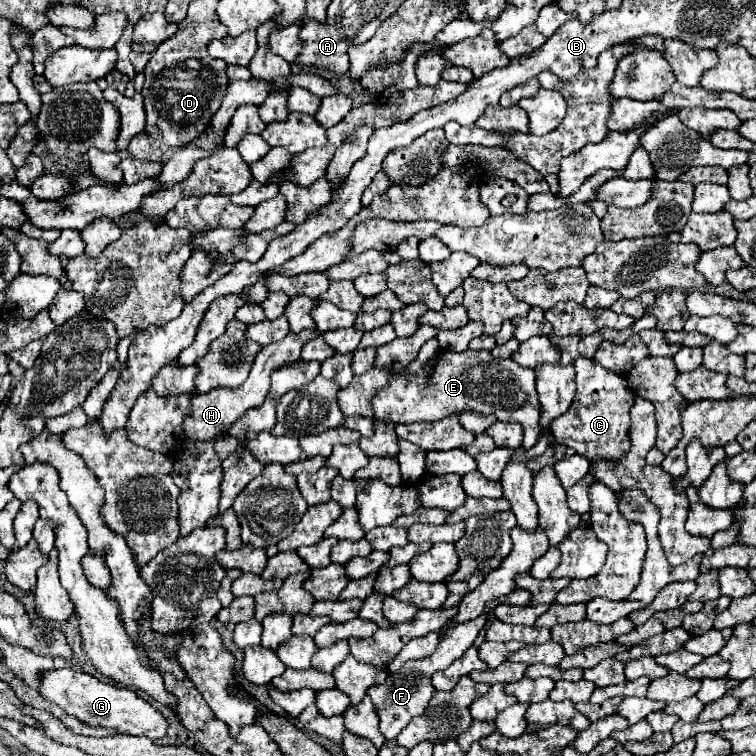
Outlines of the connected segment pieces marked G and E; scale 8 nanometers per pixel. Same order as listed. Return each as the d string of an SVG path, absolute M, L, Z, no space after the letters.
M72 667L52 669L40 677L38 693L60 705L68 715L88 723L88 727L106 727L122 735L146 735L150 739L162 739L166 735L166 719L158 709L154 709L148 701L144 701L136 691L116 687L112 683L104 683L90 673L76 671Z
M490 351L436 353L416 373L398 373L390 383L376 391L372 399L374 419L382 423L436 421L460 411L480 411L496 415L498 421L518 421L524 427L522 447L532 447L540 437L540 403L536 399L536 375L532 369L518 367L512 359L494 357Z

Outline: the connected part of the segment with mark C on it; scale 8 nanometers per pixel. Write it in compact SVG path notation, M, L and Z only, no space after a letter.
M580 357L574 361L574 367L578 391L566 415L560 415L552 423L552 435L556 443L572 447L578 455L584 455L590 461L620 459L630 449L630 407L636 397L622 375L600 367L600 363L596 363L594 359Z

